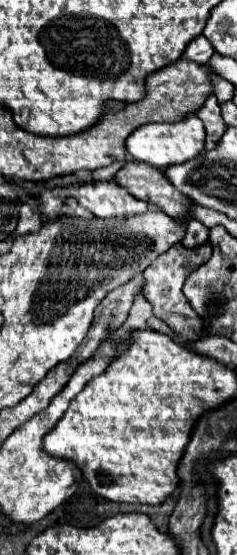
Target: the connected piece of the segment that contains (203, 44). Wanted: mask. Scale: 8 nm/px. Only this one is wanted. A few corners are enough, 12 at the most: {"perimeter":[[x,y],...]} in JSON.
{"perimeter":[[198,35],[184,51],[184,59],[208,63],[214,55],[210,41]]}

